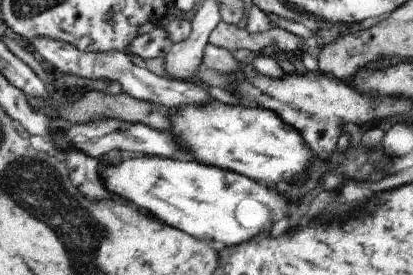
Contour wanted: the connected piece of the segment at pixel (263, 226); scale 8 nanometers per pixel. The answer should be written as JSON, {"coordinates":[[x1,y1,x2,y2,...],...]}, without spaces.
{"coordinates":[[139,155,122,159,118,164,100,162,99,166,104,186,112,194,122,196,129,204,141,210,144,208,152,217,197,239,206,238,217,246,222,242,222,247,234,247,234,244,270,232,272,224,280,220,280,212,284,214,286,206,300,204,300,200,289,201,276,190,270,190,246,176,198,162]]}

